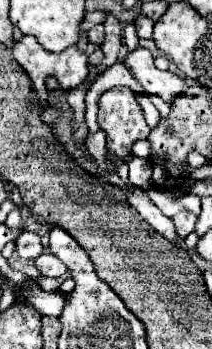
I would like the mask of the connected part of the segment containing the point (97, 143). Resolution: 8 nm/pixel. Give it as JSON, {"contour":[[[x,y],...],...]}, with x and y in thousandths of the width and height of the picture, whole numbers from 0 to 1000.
{"contour":[[[462,372],[443,387],[415,387],[406,418],[472,484],[509,496],[547,490],[538,470],[500,444],[500,387],[486,375]]]}

